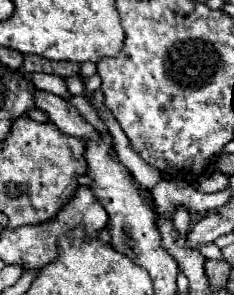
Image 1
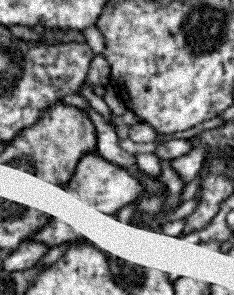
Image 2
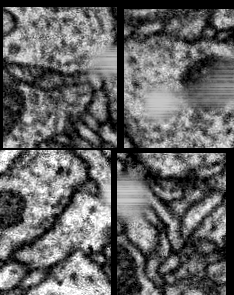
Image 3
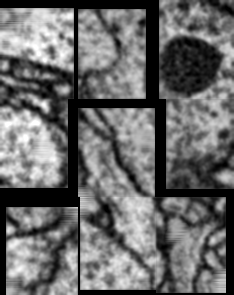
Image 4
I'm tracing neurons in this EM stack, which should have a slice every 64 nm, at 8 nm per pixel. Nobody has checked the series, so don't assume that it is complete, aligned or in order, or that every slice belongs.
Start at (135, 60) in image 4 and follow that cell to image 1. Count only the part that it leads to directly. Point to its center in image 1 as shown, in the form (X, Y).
(186, 78)

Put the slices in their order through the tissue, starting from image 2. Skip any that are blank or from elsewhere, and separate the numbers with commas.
2, 3, 1, 4

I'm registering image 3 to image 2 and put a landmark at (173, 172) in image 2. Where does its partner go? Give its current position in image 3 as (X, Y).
(161, 216)

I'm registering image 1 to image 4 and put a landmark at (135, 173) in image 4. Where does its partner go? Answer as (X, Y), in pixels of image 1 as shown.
(136, 163)

